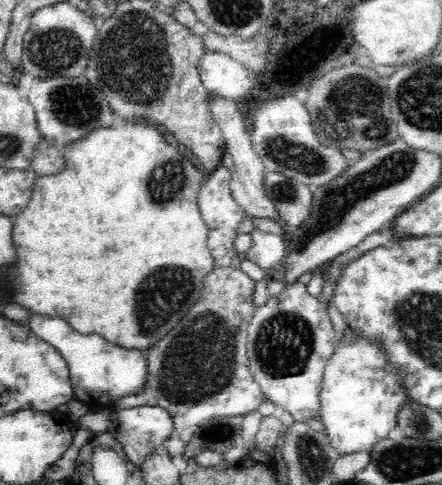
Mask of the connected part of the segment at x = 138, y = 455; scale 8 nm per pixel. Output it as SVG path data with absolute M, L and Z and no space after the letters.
M140 406L117 410L117 421L108 424L107 432L122 445L125 457L136 467L143 464L148 454L163 445L173 428L171 415L162 407Z

